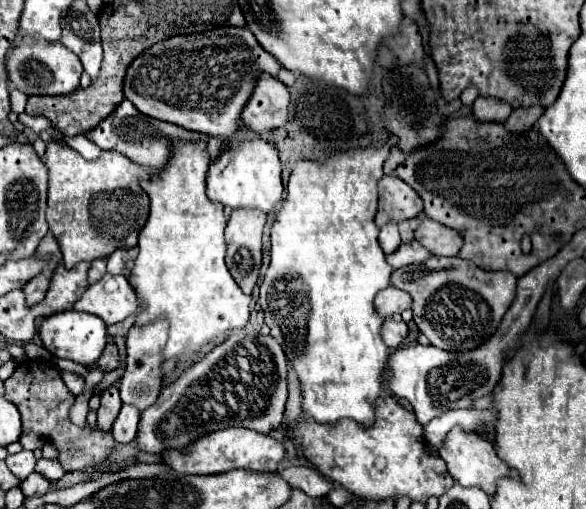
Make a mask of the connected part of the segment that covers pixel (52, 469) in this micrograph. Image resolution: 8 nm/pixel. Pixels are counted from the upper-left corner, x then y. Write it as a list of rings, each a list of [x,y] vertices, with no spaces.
[[[43,457],[37,461],[35,471],[37,473],[43,473],[43,477],[47,477],[49,481],[59,481],[65,475],[65,469],[59,465],[57,459],[49,461],[49,459],[43,459]]]

